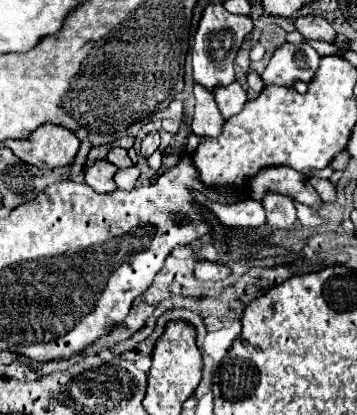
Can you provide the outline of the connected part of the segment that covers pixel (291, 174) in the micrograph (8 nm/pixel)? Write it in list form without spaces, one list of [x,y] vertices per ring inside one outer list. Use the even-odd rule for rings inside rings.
[[[292,167],[262,169],[256,177],[252,177],[248,189],[250,189],[250,199],[254,201],[260,201],[260,197],[264,197],[266,191],[276,191],[310,207],[320,205],[320,197],[316,197],[318,193],[312,189],[310,181]]]

